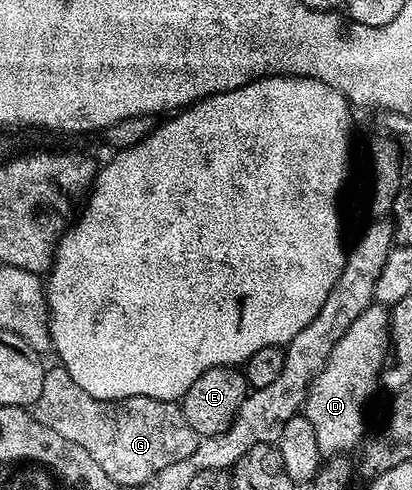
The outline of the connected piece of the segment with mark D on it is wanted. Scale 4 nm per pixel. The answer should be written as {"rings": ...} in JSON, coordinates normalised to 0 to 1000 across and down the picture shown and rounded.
{"rings":[[[900,620],[835,678],[835,686],[816,698],[803,714],[791,745],[755,780],[745,796],[738,827],[738,847],[748,861],[757,861],[757,878],[767,878],[767,902],[777,910],[784,933],[850,927],[891,896],[888,884],[888,831],[908,808],[908,798],[920,798],[922,769],[937,737],[947,724],[947,641],[934,622]]]}

